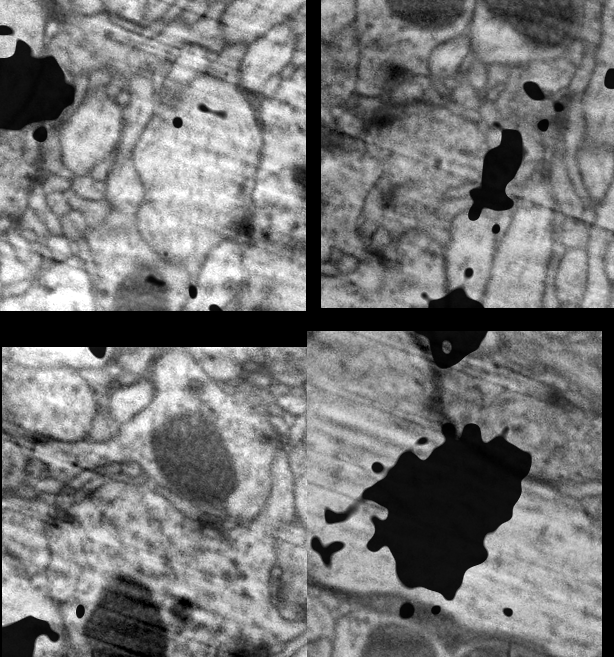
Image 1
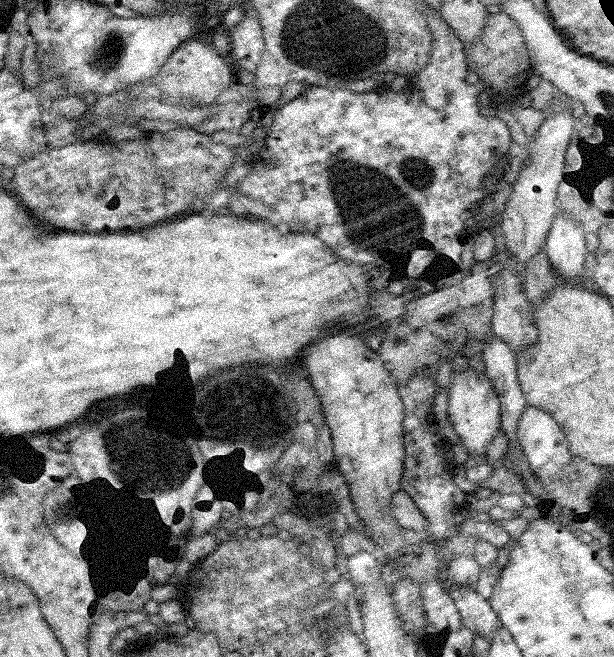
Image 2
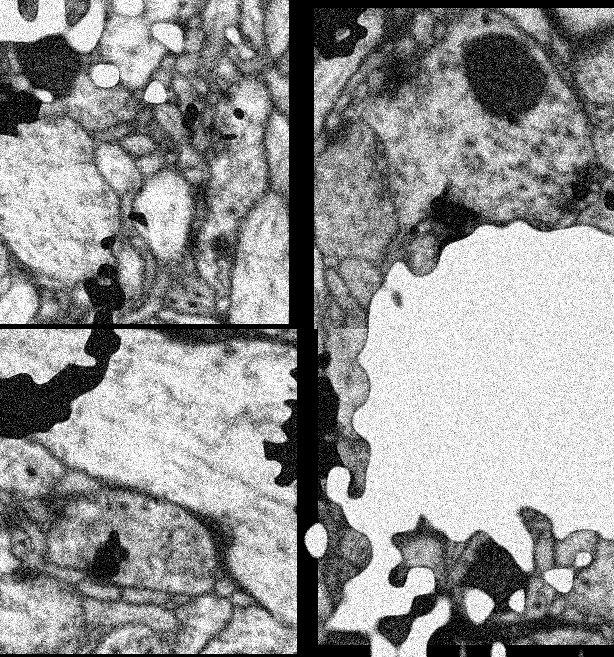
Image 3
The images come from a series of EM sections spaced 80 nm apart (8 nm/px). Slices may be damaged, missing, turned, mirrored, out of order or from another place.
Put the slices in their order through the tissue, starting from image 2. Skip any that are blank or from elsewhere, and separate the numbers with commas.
2, 1, 3

